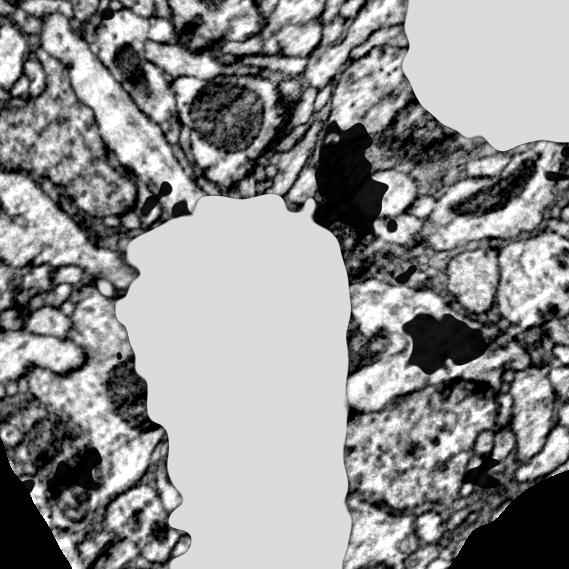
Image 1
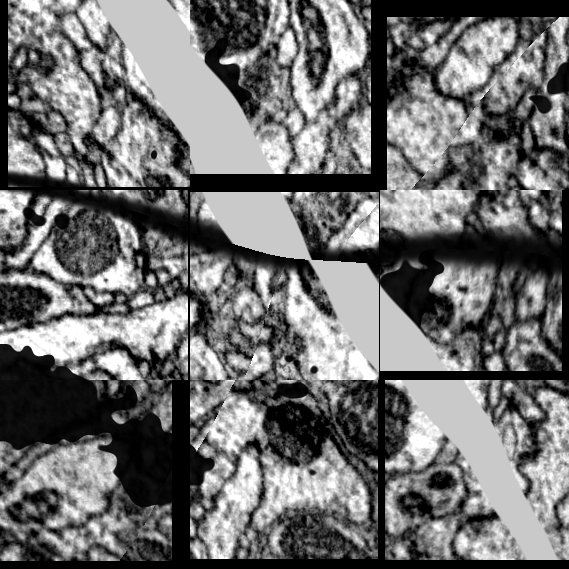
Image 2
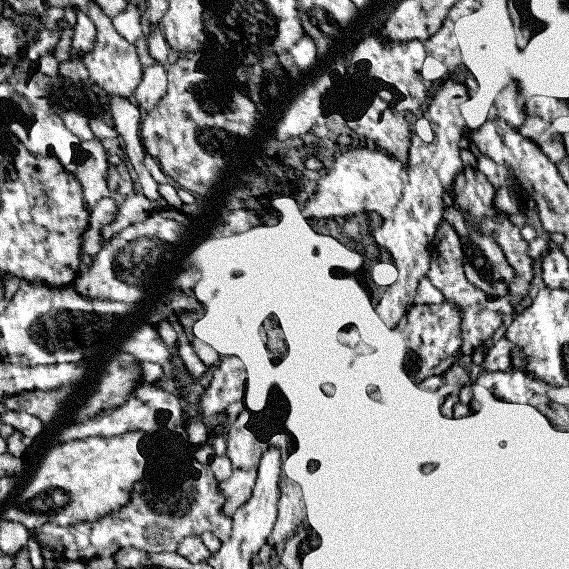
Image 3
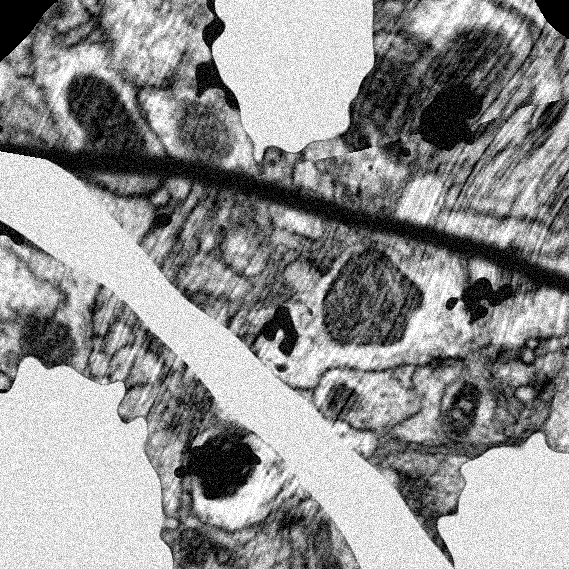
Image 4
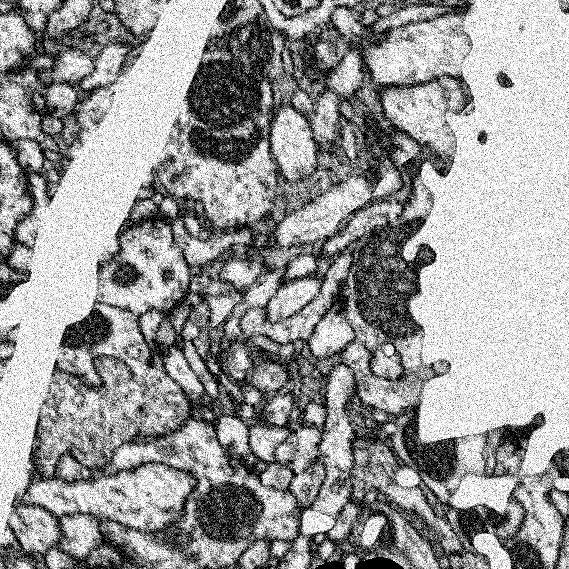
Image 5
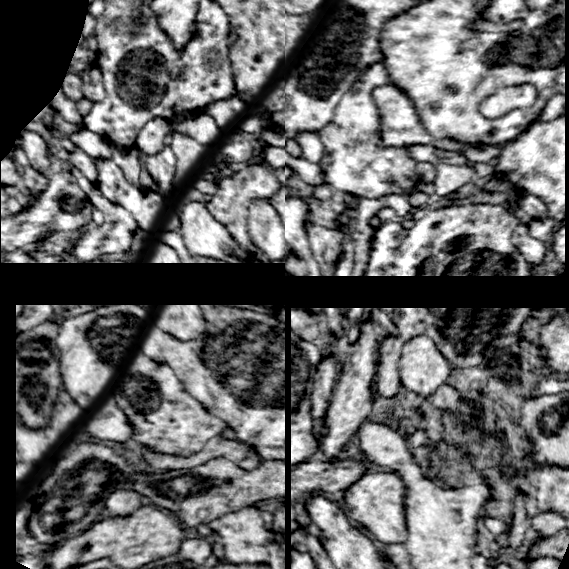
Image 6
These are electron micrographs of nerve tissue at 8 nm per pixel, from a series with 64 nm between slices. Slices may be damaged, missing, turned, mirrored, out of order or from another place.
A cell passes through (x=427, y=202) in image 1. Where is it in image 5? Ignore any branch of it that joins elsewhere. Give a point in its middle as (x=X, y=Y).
(x=303, y=102)

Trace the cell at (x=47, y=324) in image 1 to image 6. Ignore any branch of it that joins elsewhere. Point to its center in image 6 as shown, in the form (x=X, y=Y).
(x=128, y=162)

